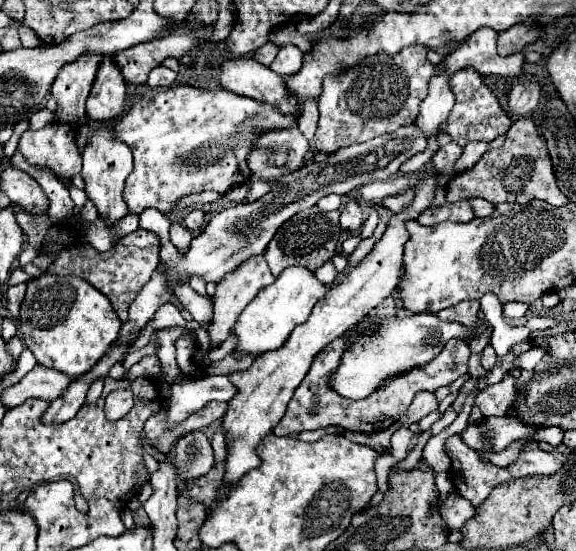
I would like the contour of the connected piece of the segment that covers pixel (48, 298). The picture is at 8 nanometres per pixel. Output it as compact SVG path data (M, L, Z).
M42 275L28 283L28 291L20 307L20 333L28 349L34 353L38 363L44 367L58 369L70 377L80 377L88 373L108 353L112 343L118 339L120 327L122 323L112 303L108 303L108 297L80 277Z

